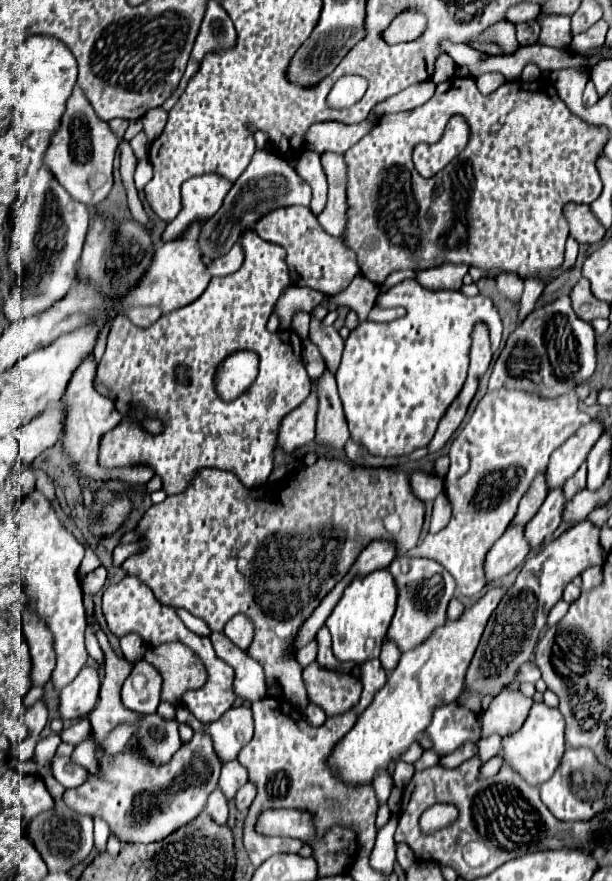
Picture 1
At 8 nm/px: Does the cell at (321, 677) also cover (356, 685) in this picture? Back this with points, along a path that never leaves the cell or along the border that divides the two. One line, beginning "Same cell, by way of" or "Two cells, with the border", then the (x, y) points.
Same cell, by way of (339, 684)

